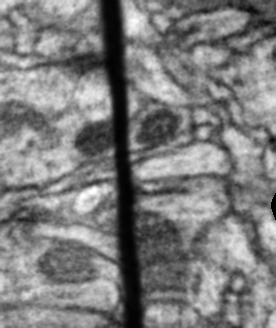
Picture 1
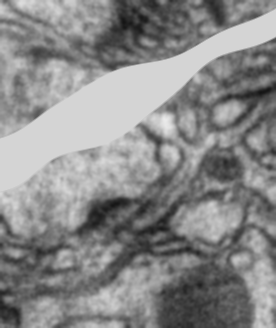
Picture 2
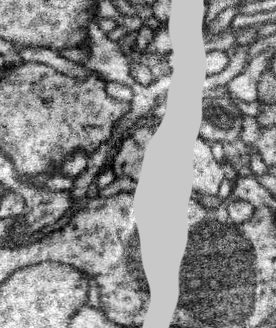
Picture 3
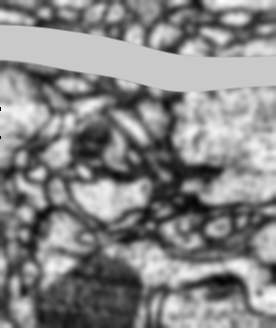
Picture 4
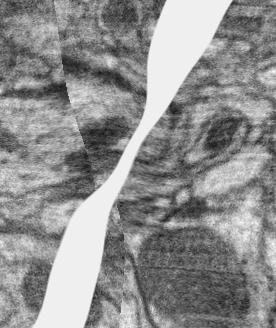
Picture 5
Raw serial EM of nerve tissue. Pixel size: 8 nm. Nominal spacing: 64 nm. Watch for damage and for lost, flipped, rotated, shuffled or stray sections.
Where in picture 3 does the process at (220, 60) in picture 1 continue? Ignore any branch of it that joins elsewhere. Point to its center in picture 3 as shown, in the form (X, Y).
(213, 63)

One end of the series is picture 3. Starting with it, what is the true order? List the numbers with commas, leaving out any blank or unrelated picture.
3, 2, 4, 5, 1

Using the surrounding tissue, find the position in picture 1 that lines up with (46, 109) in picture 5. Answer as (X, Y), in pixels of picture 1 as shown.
(66, 81)

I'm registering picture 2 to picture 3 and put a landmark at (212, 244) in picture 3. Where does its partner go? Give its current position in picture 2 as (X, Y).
(212, 294)

